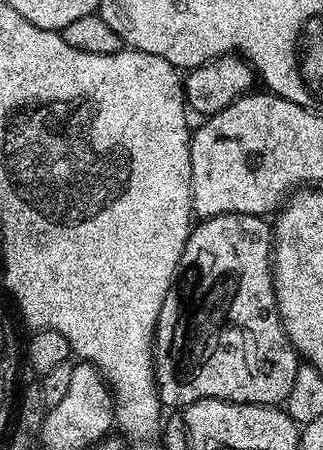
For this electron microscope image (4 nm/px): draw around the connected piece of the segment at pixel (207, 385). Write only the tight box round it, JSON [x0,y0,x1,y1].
[156,213,300,407]

